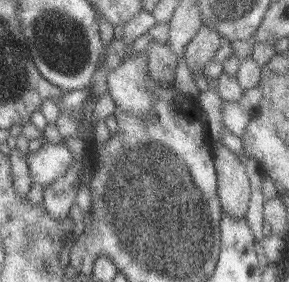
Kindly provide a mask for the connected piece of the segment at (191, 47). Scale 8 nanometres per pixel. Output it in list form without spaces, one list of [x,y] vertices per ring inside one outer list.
[[[204,25],[187,42],[182,56],[193,80],[202,76],[203,68],[212,61],[215,51],[222,42],[223,39],[215,31]]]

